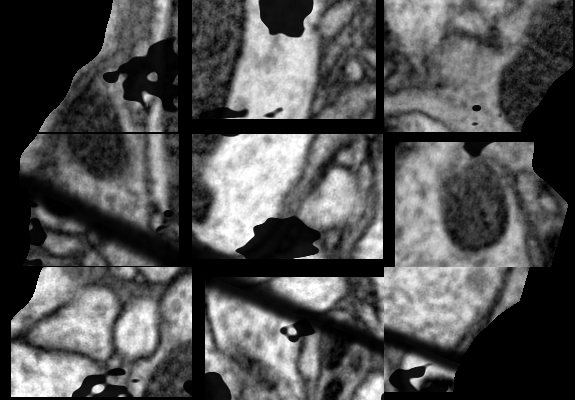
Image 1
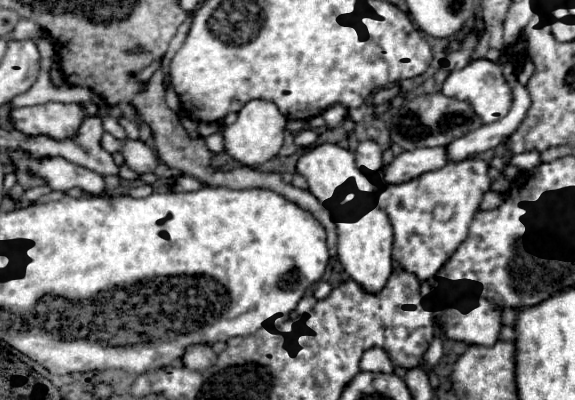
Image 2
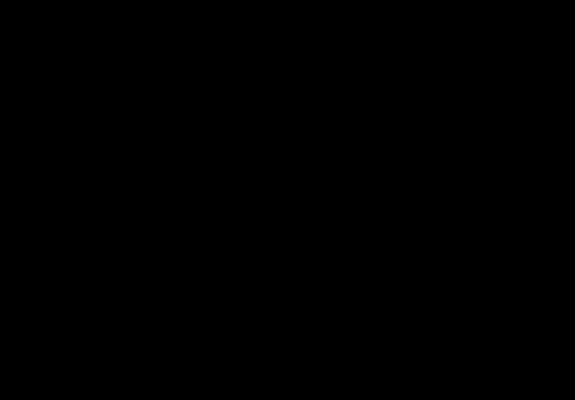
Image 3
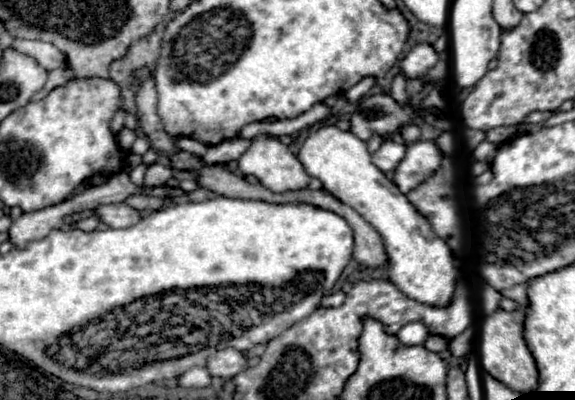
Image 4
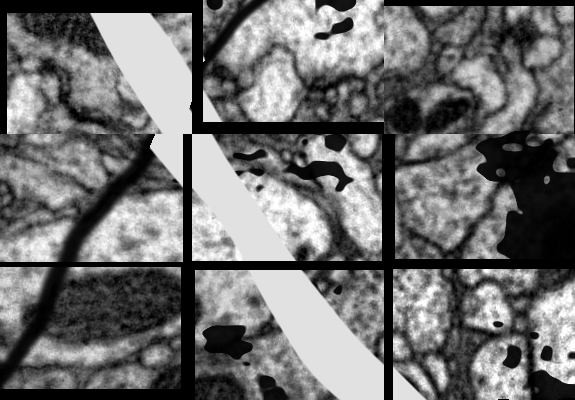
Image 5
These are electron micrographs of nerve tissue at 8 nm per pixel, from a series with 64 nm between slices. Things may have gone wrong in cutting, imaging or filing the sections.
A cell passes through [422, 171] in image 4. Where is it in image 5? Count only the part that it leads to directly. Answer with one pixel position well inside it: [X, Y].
[437, 144]

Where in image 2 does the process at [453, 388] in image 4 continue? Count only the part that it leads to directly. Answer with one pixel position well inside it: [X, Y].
[417, 380]

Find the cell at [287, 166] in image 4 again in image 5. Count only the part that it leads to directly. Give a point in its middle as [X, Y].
[276, 93]

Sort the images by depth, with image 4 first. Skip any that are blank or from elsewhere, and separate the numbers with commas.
4, 1, 2, 5

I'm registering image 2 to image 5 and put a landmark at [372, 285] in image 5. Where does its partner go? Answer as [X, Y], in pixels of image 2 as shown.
[358, 303]

